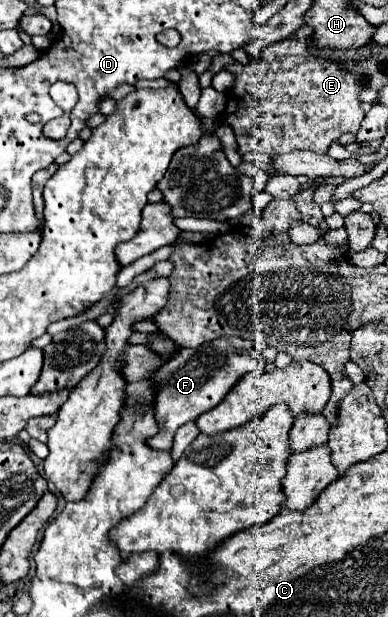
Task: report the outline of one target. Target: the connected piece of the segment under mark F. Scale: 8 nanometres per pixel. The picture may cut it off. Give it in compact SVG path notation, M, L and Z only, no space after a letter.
M220 337L196 349L180 349L180 353L164 363L154 375L158 387L156 421L160 425L160 431L148 445L154 449L172 449L172 439L180 425L184 425L186 421L196 421L202 413L214 409L242 375L264 373L264 365L266 359L262 351L252 341L238 337Z

